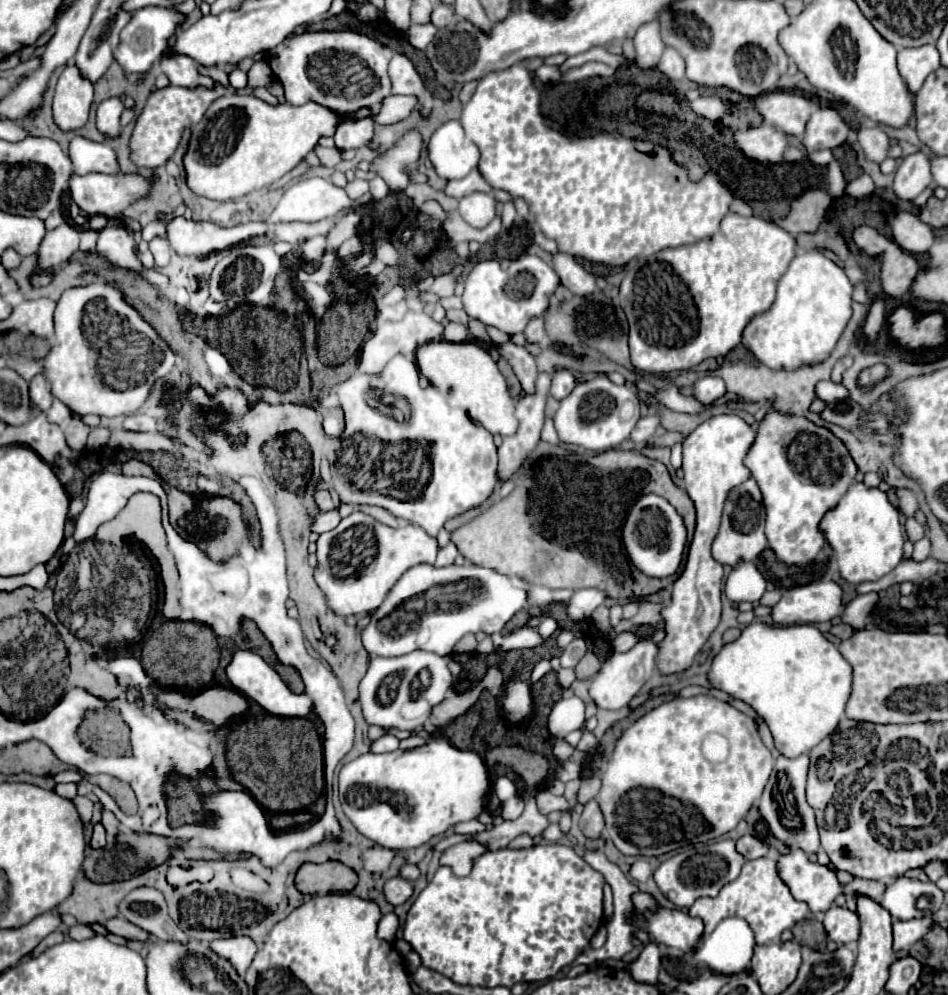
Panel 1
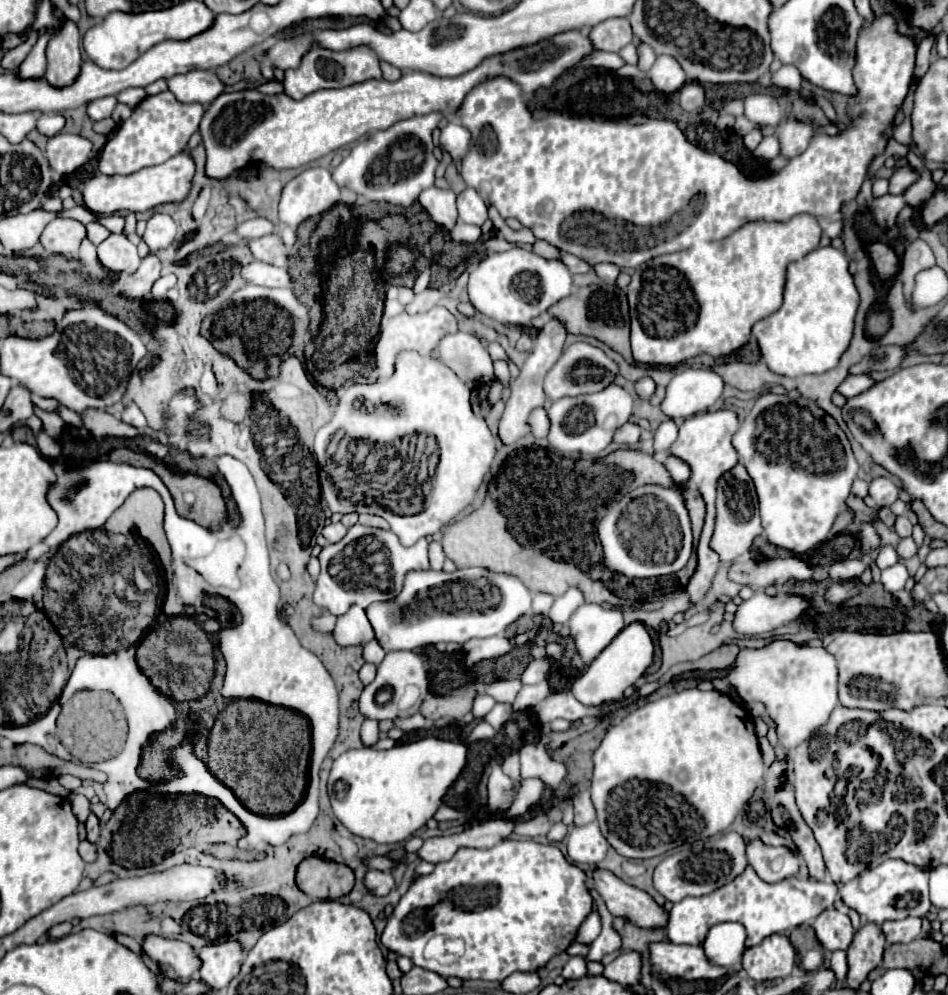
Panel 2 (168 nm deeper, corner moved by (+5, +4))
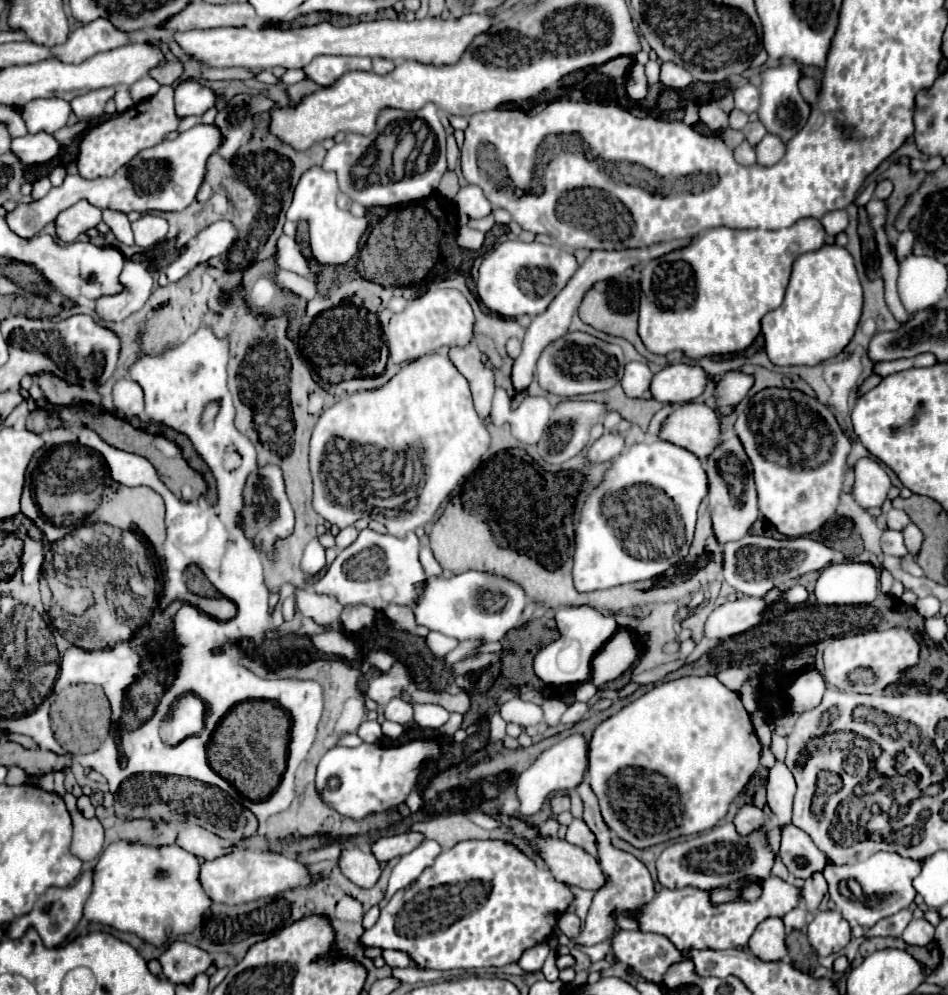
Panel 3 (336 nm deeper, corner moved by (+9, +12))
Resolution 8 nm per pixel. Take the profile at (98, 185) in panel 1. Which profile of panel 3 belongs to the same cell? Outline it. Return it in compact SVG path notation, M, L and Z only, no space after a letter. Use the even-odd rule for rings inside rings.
M196 125L180 133L172 141L166 139L150 149L144 149L128 165L118 169L112 177L84 179L78 175L66 175L64 183L50 191L44 199L34 203L22 203L18 209L10 211L6 215L6 223L18 237L34 237L44 225L52 223L62 209L74 205L80 199L90 201L90 205L98 209L114 209L122 213L182 211L194 201L196 191L206 173L206 159L210 153L218 149L220 141L220 131L214 125Z

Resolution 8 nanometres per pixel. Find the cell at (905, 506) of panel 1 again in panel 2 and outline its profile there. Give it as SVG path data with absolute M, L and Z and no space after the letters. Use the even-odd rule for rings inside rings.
M876 477L876 479L870 481L868 495L876 501L878 507L890 507L898 499L898 489L890 479Z

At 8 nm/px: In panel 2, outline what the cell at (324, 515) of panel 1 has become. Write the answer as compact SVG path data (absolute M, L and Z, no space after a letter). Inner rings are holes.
M332 523L332 525L326 525L322 529L322 535L328 539L328 543L338 543L344 535L346 535L346 527L342 523Z

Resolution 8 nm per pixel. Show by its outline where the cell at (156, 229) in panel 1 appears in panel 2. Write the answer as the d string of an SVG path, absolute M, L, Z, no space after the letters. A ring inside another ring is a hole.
M154 213L148 223L146 223L146 233L144 233L144 243L150 247L152 253L156 253L158 249L166 249L176 235L176 223L170 215L162 215L162 213Z

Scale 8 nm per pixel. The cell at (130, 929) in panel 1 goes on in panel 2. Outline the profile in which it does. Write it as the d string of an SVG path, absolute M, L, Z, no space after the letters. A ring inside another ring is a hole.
M148 935L142 943L142 949L152 961L172 967L172 971L180 979L192 977L202 967L202 959L196 955L194 947L184 941L172 941L172 939Z

